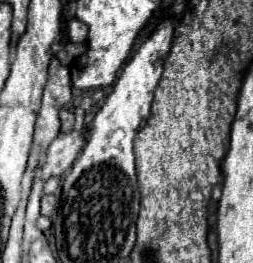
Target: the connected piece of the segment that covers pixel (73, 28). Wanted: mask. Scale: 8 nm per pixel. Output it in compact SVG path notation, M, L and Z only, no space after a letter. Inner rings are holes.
M70 21L66 25L66 33L68 33L70 43L84 43L86 37L88 37L88 27L80 21Z

